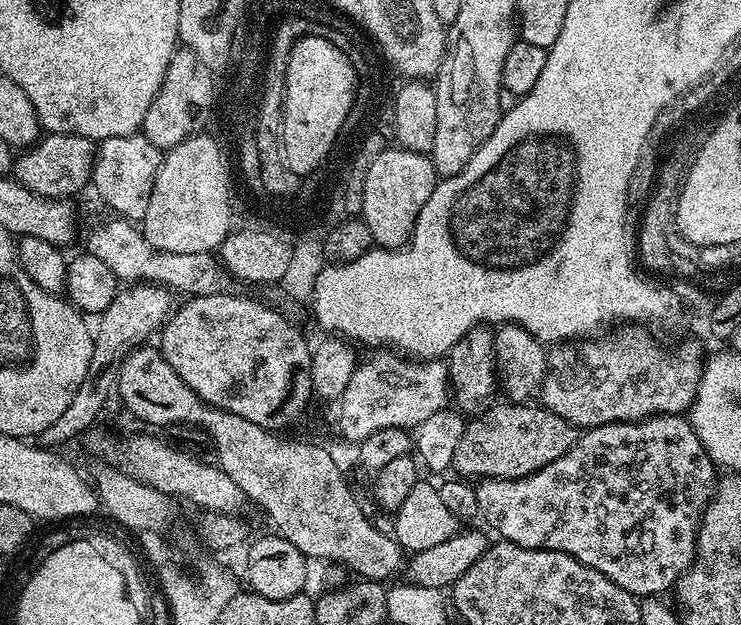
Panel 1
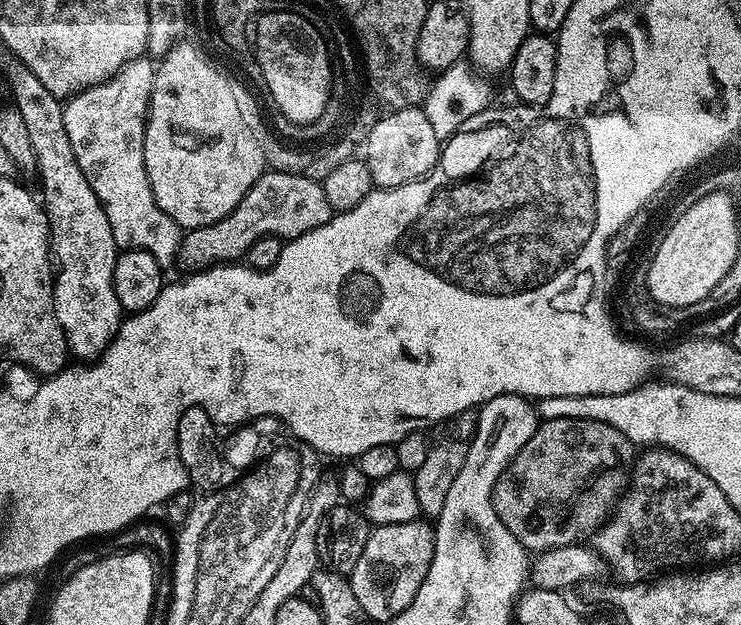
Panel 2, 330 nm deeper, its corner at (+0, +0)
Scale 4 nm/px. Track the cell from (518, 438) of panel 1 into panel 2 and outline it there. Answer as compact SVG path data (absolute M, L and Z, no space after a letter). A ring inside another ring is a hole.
M545 420L537 423L530 442L492 487L492 505L502 526L529 553L574 544L604 522L627 485L633 463L632 441L614 426L597 420Z

